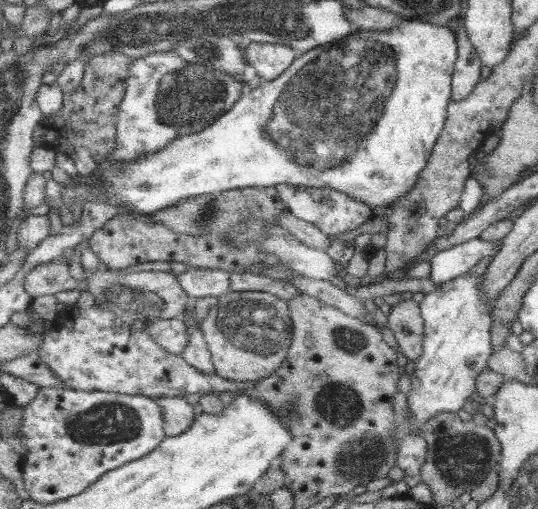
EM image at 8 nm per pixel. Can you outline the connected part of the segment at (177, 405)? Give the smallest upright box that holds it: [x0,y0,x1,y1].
[155,397,197,437]

